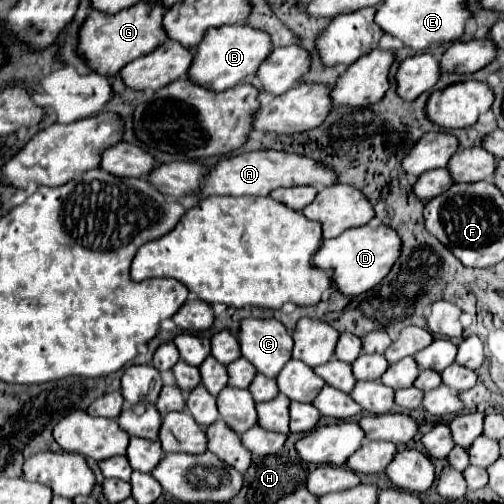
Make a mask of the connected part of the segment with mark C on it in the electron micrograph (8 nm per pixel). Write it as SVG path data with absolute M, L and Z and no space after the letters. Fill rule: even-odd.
M274 318L242 320L238 340L242 356L268 378L276 378L292 356L292 336L284 328L284 324Z

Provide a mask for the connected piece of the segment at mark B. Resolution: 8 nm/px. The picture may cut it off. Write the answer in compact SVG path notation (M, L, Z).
M248 24L220 26L220 28L210 28L206 40L202 40L202 44L198 44L198 48L192 52L194 52L194 64L188 74L190 80L214 92L222 92L224 88L232 88L246 76L254 76L258 72L260 64L268 60L272 52L272 38L268 32L250 28Z

